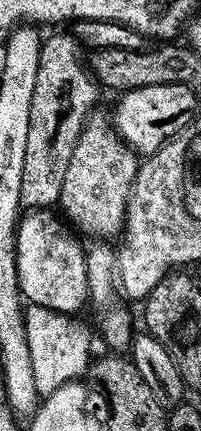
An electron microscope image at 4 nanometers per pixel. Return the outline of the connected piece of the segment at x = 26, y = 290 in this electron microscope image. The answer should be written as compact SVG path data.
M52 209L31 210L17 225L18 284L22 295L28 301L30 298L34 307L73 316L81 305L86 305L89 296L85 246L80 242L82 239L53 213Z

